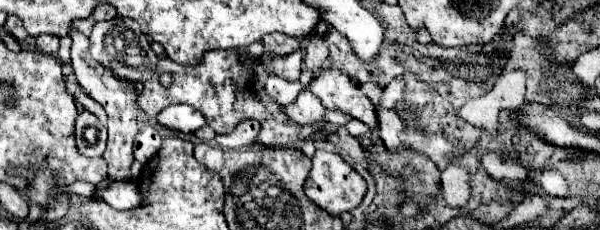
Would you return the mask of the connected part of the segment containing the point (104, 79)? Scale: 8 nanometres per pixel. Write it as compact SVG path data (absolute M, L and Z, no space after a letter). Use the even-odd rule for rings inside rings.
M73 28L69 32L69 36L73 40L71 66L73 66L73 72L75 72L75 78L83 86L83 90L95 102L99 102L105 108L107 118L109 118L109 140L107 140L107 150L103 154L103 158L107 160L109 172L111 172L113 178L129 180L129 166L133 162L133 140L135 140L135 134L137 134L137 92L135 92L135 84L115 76L109 68L103 68L99 62L95 62L89 51L89 38L83 36L83 32Z

